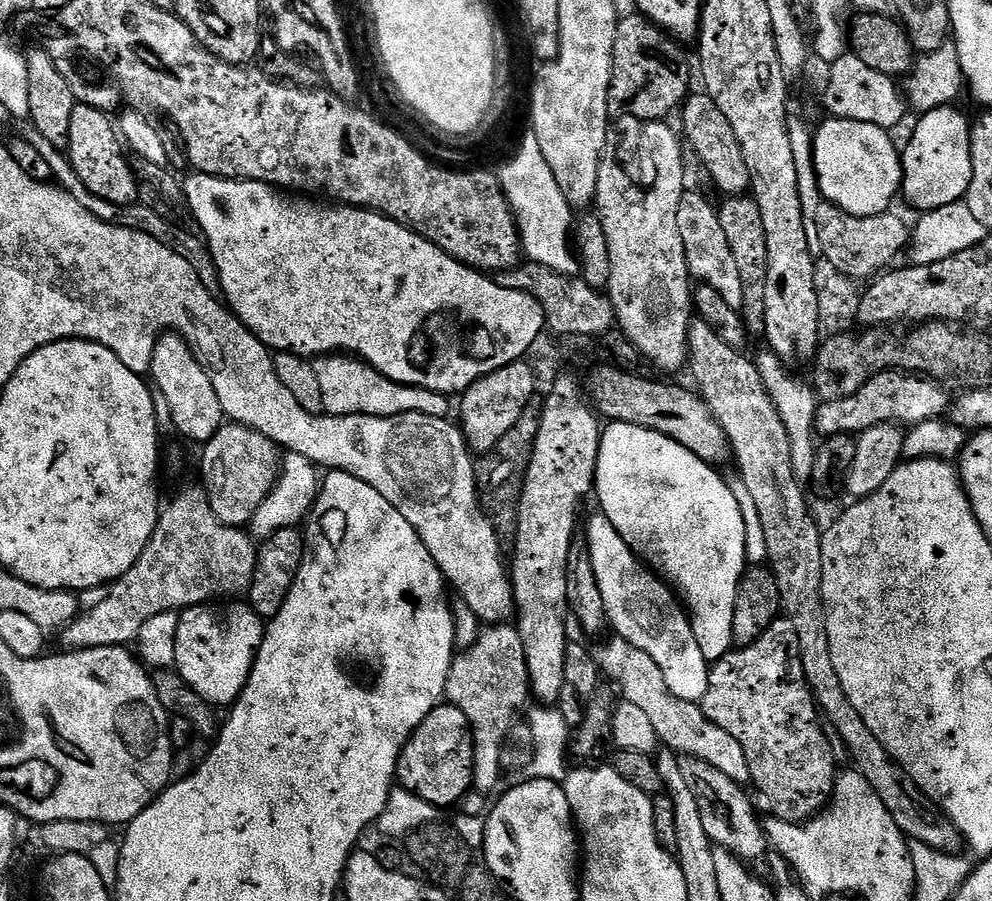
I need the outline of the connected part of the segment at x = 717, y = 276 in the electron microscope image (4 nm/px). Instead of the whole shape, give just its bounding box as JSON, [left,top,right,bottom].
[678,191,743,309]

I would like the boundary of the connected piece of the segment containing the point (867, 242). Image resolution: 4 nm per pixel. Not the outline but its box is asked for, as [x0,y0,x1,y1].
[817,203,910,282]

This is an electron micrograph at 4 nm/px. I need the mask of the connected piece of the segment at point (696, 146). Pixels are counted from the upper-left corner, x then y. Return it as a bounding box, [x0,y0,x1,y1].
[679,94,752,197]

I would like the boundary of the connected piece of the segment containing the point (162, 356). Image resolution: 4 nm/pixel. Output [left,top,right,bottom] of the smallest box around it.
[150,334,226,442]

